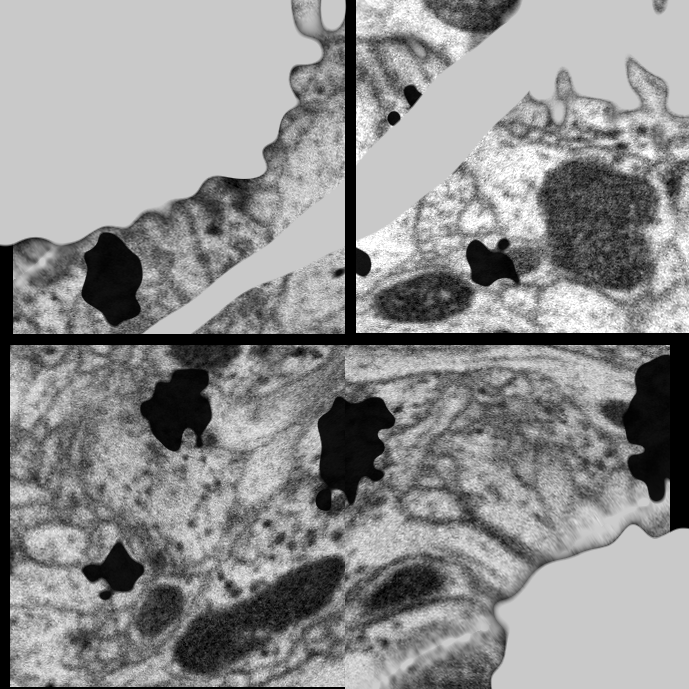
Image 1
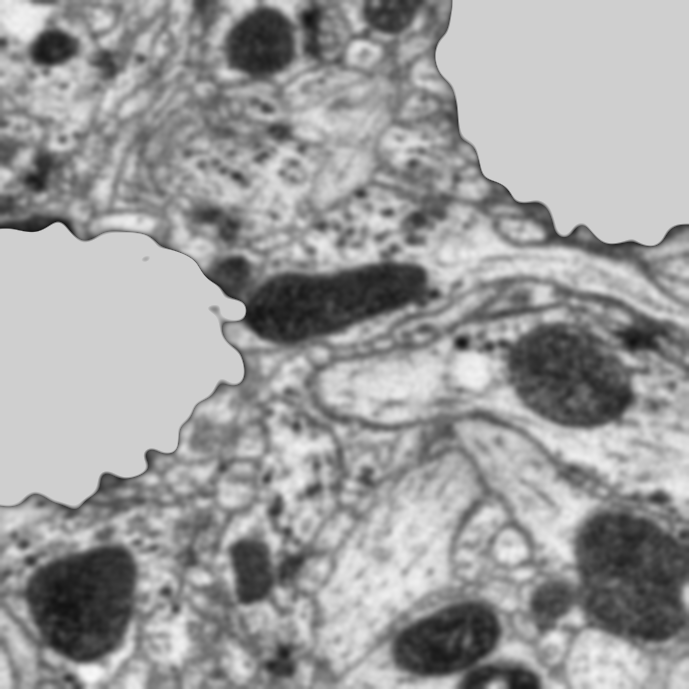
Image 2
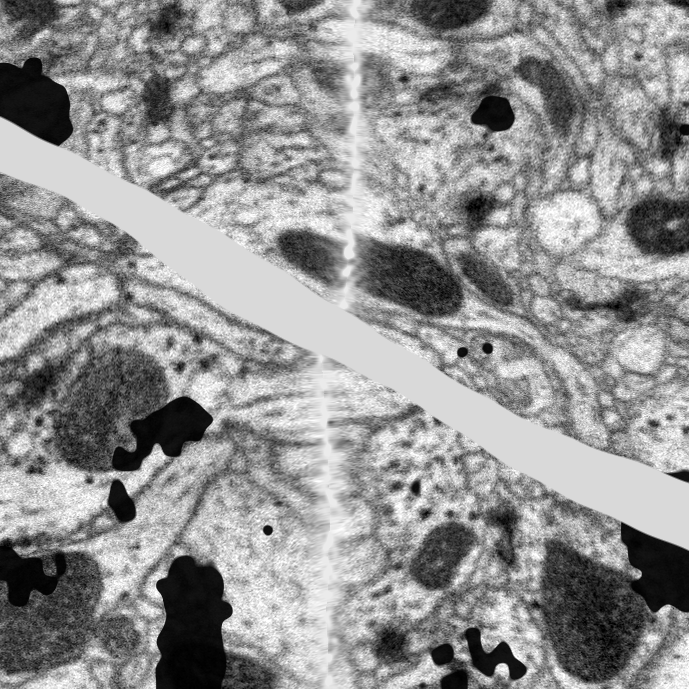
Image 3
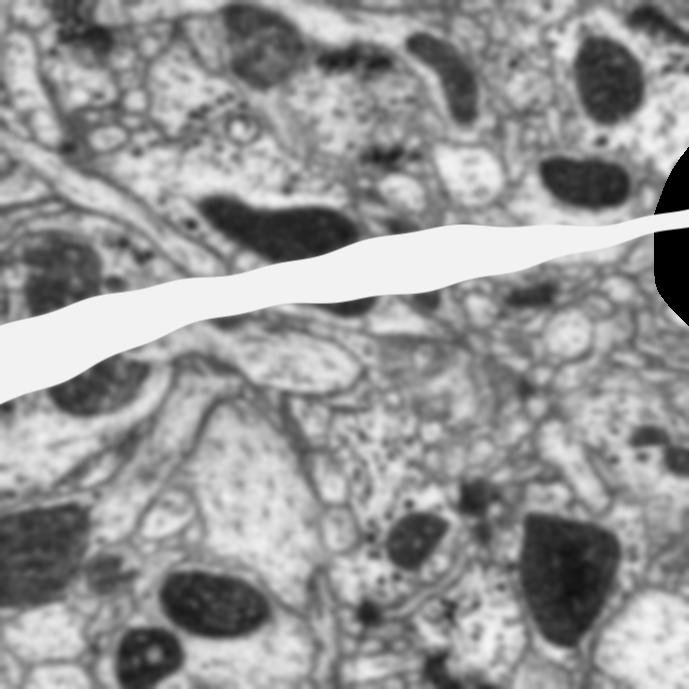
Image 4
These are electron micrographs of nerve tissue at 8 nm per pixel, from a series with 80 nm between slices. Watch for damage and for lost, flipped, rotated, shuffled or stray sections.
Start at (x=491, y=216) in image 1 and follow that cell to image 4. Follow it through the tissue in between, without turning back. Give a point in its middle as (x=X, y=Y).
(x=170, y=514)

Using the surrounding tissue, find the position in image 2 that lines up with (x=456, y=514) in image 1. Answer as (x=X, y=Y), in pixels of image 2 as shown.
(x=549, y=239)

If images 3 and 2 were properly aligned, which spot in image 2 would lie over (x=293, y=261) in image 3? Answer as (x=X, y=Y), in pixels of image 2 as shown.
(x=405, y=299)

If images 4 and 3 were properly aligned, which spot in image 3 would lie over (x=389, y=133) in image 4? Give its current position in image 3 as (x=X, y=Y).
(x=481, y=177)

